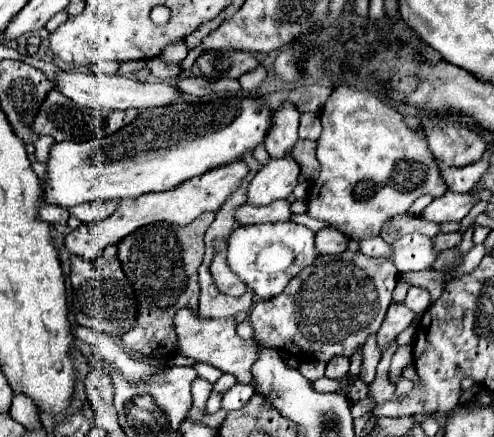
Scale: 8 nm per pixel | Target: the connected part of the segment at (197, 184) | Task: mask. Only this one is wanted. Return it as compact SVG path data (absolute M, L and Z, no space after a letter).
M238 160L236 164L228 164L228 168L216 168L212 172L206 172L204 176L198 176L196 180L188 180L188 184L180 184L180 188L172 188L172 192L152 192L148 196L122 200L116 212L108 216L108 220L100 220L96 224L80 224L76 230L72 230L66 236L64 244L70 250L70 254L78 254L86 260L92 260L100 256L108 244L118 244L124 236L128 236L140 226L146 226L152 222L188 224L206 210L216 212L230 198L230 194L242 184L248 172L250 168L242 160Z

